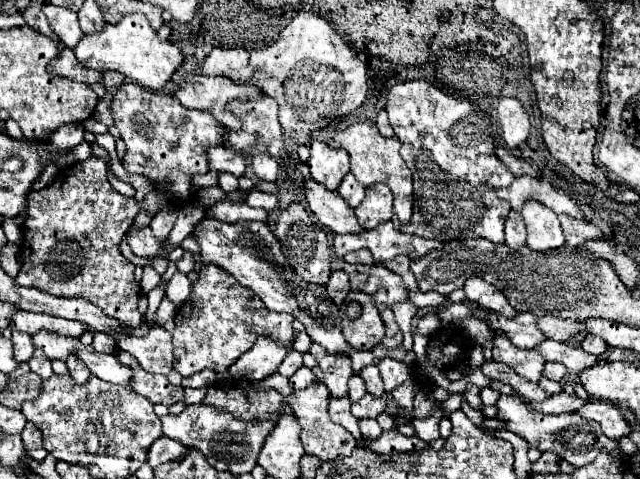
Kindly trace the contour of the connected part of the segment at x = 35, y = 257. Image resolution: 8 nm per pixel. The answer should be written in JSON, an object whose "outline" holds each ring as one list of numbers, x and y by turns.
{"outline":[[95,155,61,169,55,183,39,191,31,191,31,195,27,197,23,239,19,245,23,261,21,261,21,271,17,275,17,283,23,287,37,287,55,297,69,297,69,299,83,297,95,303,97,307,101,307,105,315,119,319,129,327,141,327,143,319,141,313,137,311,141,289,133,275,135,265,123,257,123,253,119,251,119,241,123,239,123,235,127,233,127,229,141,211,155,217,165,205,167,199,161,191,151,191,149,195,145,195,143,201,125,197,119,191,115,191,107,179,105,161]]}

